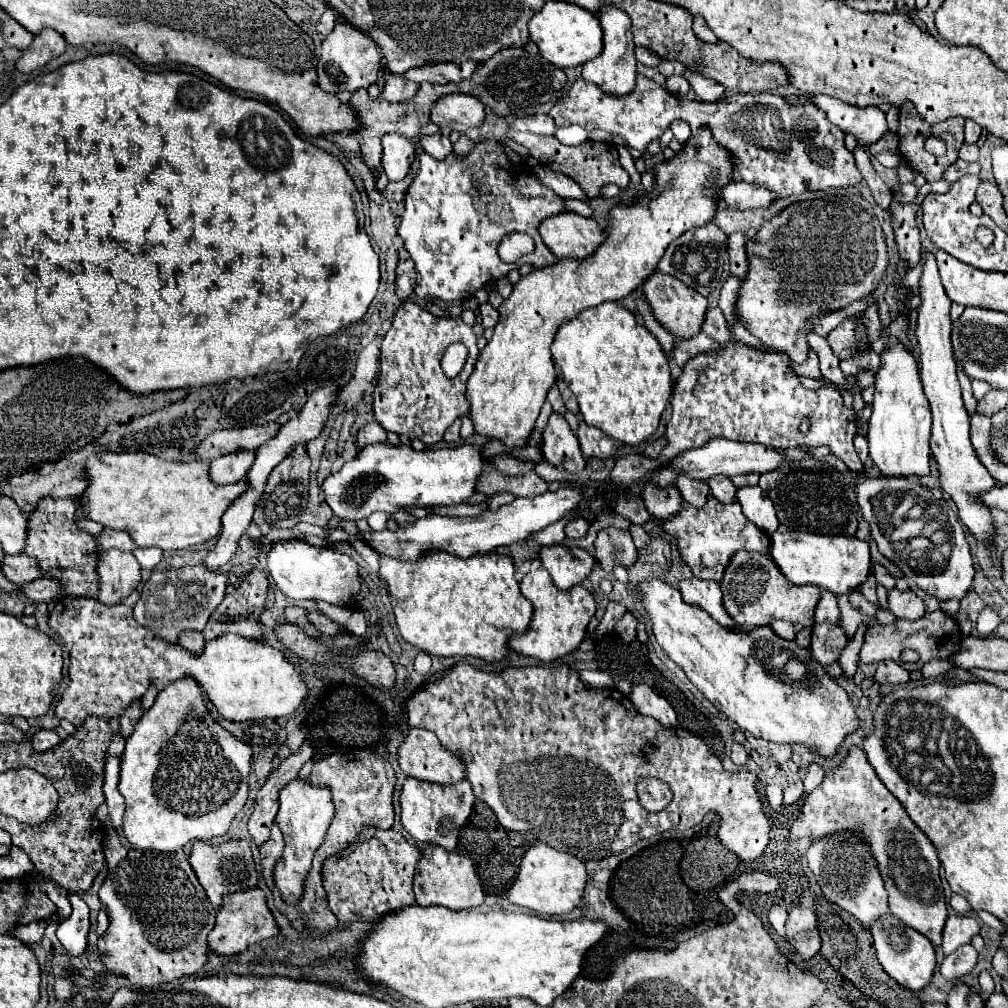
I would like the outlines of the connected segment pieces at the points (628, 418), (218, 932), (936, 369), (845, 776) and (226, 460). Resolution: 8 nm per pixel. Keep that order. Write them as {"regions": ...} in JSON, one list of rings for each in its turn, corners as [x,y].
{"regions":[[[[603,302],[597,308],[583,310],[577,318],[565,322],[557,330],[551,354],[555,364],[561,368],[563,380],[575,394],[587,424],[601,428],[605,434],[629,446],[645,442],[657,430],[659,418],[667,408],[673,388],[671,370],[659,340],[645,326],[637,324],[635,314],[631,314],[627,308],[617,302]]],[[[259,888],[225,894],[221,908],[217,908],[217,922],[215,928],[209,932],[209,950],[221,956],[231,956],[243,952],[247,946],[257,944],[265,938],[271,938],[279,932],[273,914],[265,904],[265,894]]],[[[927,252],[927,256],[925,256],[919,292],[923,298],[923,302],[919,306],[919,314],[917,314],[917,342],[919,342],[919,358],[921,358],[919,374],[921,374],[925,396],[931,404],[931,412],[933,412],[931,452],[939,466],[939,484],[953,498],[963,526],[977,540],[983,540],[983,546],[993,554],[995,552],[993,538],[997,536],[997,528],[995,528],[995,522],[991,516],[991,508],[981,502],[981,494],[989,492],[995,486],[995,478],[981,464],[979,456],[975,454],[975,450],[971,446],[971,440],[969,440],[969,414],[963,406],[961,388],[959,388],[957,374],[955,374],[953,348],[951,348],[951,318],[949,318],[951,300],[947,298],[943,284],[939,280],[933,252]]],[[[851,746],[845,760],[827,772],[819,788],[803,798],[795,820],[785,820],[771,834],[773,852],[783,860],[785,870],[809,870],[809,846],[823,842],[825,834],[853,830],[867,844],[885,888],[893,888],[893,896],[905,900],[909,924],[923,924],[923,934],[935,944],[941,944],[941,930],[947,920],[943,886],[939,878],[939,856],[931,840],[911,822],[901,802],[885,788],[861,748]]],[[[237,452],[221,456],[209,464],[209,478],[213,484],[235,484],[247,478],[253,460],[255,460],[253,452]]]]}

